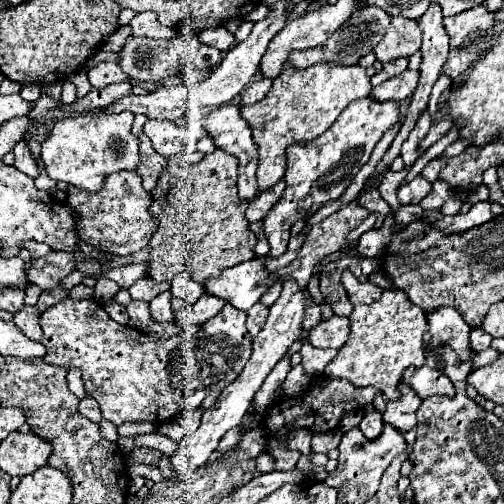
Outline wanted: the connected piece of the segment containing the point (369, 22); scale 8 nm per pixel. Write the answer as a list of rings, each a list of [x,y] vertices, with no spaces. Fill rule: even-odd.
[[[364,7],[360,11],[356,11],[350,19],[350,23],[340,27],[332,39],[328,39],[324,45],[320,47],[312,47],[308,51],[294,51],[290,57],[288,57],[288,63],[294,65],[296,69],[306,69],[314,63],[320,63],[320,61],[330,61],[330,63],[342,63],[342,65],[356,65],[360,57],[372,53],[372,49],[380,43],[380,39],[384,37],[386,29],[390,27],[390,15],[380,9],[380,7]],[[356,21],[356,23],[352,23]]]

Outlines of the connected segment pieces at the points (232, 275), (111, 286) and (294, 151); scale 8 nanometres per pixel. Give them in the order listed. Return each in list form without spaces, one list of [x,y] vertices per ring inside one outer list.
[[[252,259],[222,269],[218,277],[210,277],[204,281],[204,289],[210,295],[230,301],[240,311],[248,311],[268,291],[264,285],[260,285],[266,277],[268,271],[264,269],[262,261]]]
[[[100,277],[100,279],[98,279],[98,283],[96,283],[96,287],[94,287],[94,293],[96,293],[94,297],[96,297],[100,303],[106,303],[106,301],[114,299],[118,291],[120,291],[120,285],[118,285],[118,283],[114,283],[114,281],[110,281],[110,279]]]
[[[370,97],[358,99],[342,111],[336,123],[316,137],[312,143],[294,143],[288,147],[288,167],[286,167],[286,189],[280,201],[262,219],[264,235],[270,243],[270,255],[280,257],[286,251],[290,239],[290,227],[316,213],[328,201],[342,197],[346,187],[352,183],[356,173],[370,159],[376,143],[382,135],[398,121],[398,103],[372,103]]]

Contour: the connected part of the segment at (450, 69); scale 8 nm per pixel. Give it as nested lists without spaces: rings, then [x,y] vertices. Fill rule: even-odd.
[[[476,5],[458,15],[444,17],[444,27],[450,37],[450,57],[444,65],[444,75],[458,79],[492,47],[494,15],[496,13],[488,13],[484,5]]]

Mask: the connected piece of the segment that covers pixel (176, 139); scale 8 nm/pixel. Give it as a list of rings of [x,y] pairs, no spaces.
[[[150,119],[144,125],[144,133],[150,137],[156,153],[162,157],[172,157],[186,151],[186,131],[172,121]]]

